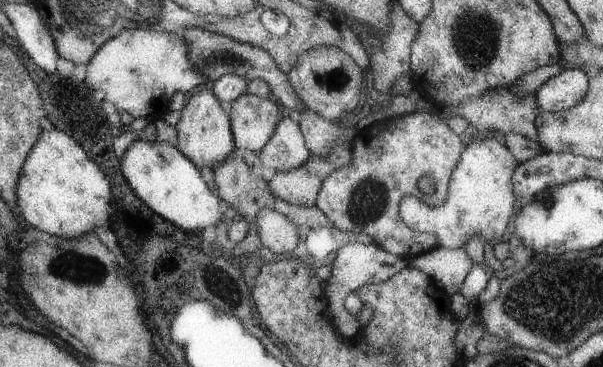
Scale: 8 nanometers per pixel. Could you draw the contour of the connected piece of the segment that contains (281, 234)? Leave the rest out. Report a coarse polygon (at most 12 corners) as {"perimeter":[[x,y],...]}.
{"perimeter":[[261,209],[255,224],[274,253],[298,246],[299,228],[282,214]]}

